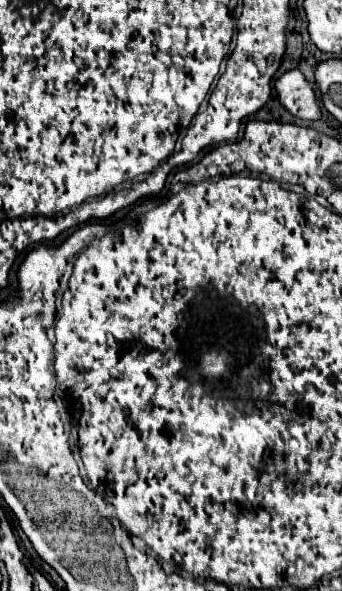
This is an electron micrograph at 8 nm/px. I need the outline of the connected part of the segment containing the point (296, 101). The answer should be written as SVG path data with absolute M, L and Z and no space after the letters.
M291 69L283 73L275 81L275 89L277 89L281 105L295 117L307 119L307 121L321 119L317 97L299 69Z

